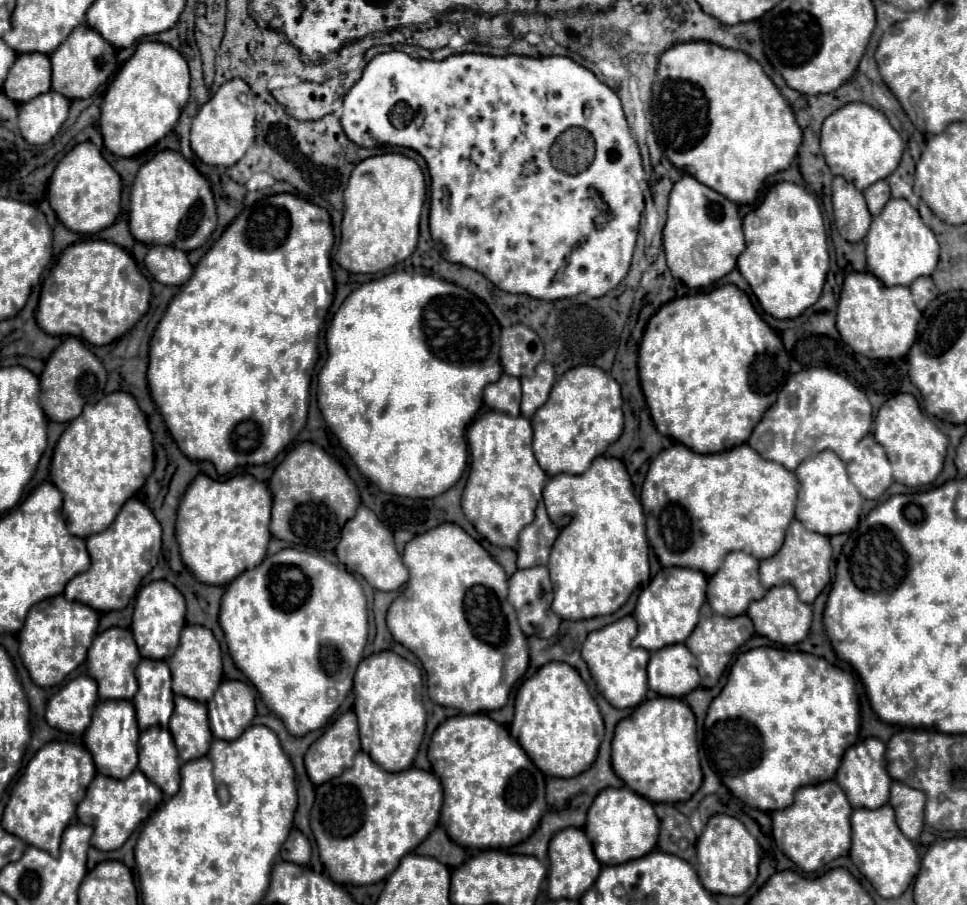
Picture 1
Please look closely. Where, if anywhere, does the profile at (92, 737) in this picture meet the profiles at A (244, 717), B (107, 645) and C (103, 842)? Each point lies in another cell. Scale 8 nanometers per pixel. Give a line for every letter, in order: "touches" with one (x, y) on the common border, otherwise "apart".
A: apart
B: touches (115, 698)
C: touches (116, 778)

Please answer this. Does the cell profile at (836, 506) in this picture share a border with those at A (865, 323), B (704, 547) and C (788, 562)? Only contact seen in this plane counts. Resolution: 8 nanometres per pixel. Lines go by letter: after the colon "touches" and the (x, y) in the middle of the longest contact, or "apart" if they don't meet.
A: apart
B: touches (797, 493)
C: touches (811, 530)

